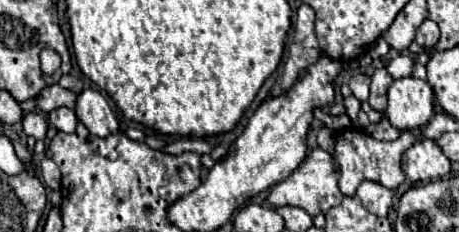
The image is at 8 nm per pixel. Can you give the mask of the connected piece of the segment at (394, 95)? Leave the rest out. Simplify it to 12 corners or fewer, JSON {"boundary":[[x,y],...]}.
{"boundary":[[403,77],[389,87],[395,129],[425,127],[435,95],[427,81]]}

